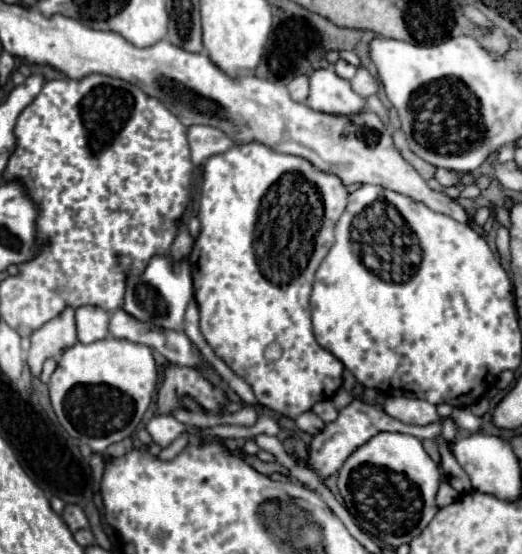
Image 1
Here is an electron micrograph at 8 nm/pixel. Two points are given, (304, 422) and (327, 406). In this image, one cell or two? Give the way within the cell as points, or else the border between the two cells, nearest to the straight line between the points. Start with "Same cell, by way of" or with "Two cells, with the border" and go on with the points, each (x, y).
Two cells, with the border (313, 409), (314, 412), (316, 412), (316, 414), (325, 423)

